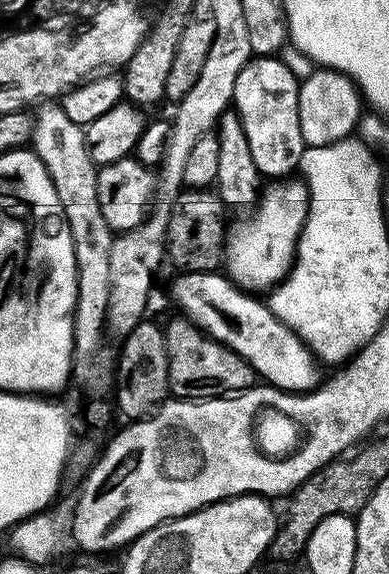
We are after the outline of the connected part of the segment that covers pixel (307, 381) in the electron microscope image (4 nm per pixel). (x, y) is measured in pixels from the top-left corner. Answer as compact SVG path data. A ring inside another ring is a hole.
M188 271L176 275L170 295L181 314L198 328L232 349L252 365L255 376L269 386L291 393L309 393L319 386L319 360L302 344L300 337L270 312L261 298L236 286L218 271Z

